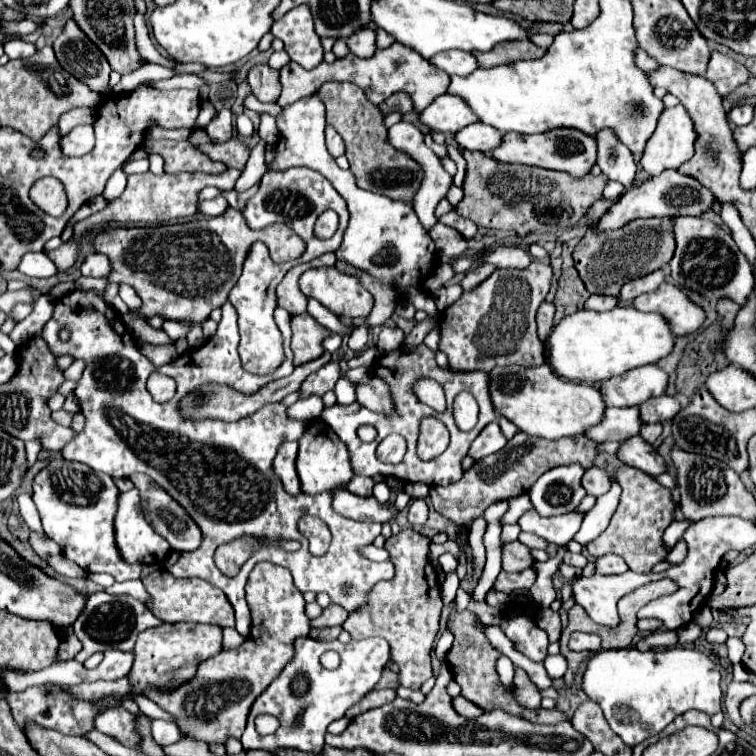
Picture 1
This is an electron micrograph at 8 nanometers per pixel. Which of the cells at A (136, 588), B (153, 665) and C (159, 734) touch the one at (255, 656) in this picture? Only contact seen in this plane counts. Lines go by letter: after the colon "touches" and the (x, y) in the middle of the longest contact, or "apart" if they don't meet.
A: apart
B: touches (185, 682)
C: touches (179, 728)

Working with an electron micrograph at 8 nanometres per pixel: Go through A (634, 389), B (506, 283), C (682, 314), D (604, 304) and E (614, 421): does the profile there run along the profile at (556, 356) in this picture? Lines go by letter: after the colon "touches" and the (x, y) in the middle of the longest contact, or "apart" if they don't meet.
A: touches (626, 371)
B: touches (544, 353)
C: touches (660, 314)
D: touches (599, 311)
E: apart

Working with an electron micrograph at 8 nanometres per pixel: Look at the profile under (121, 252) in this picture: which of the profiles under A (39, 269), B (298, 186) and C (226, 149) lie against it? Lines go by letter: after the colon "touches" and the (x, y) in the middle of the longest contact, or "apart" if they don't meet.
A: apart
B: touches (298, 236)
C: apart

